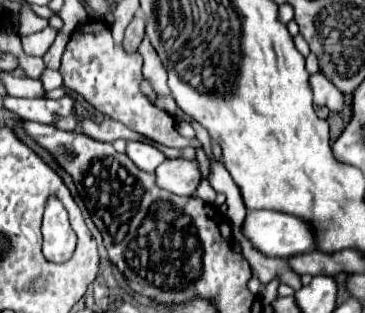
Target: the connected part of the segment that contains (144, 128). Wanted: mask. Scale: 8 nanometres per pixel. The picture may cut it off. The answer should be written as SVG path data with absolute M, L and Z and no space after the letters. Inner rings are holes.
M88 20L74 30L62 56L60 74L64 76L64 88L82 94L98 112L126 124L130 130L146 136L148 140L170 148L200 146L198 140L182 138L176 130L176 120L168 112L150 104L150 100L140 92L142 56L126 54L122 46L114 46L110 28L104 22Z

